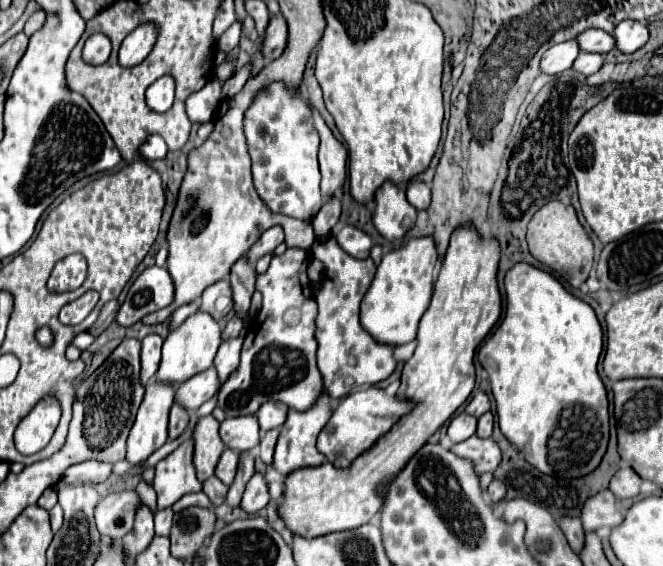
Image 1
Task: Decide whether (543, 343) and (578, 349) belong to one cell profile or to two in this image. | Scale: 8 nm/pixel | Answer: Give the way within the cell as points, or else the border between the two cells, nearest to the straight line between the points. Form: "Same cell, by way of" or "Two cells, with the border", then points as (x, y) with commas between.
Same cell, by way of (561, 356)

